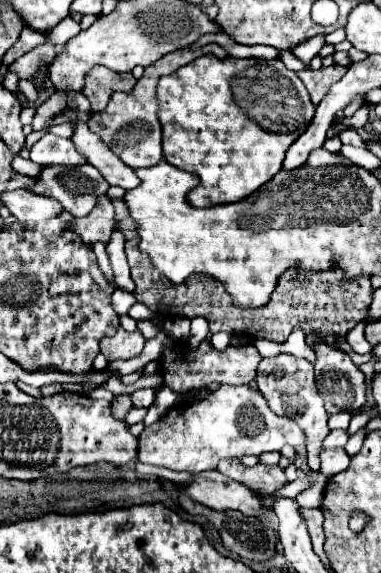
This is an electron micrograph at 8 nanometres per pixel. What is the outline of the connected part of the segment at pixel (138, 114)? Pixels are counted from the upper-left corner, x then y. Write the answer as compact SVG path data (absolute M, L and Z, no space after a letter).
M208 43L200 49L180 49L176 53L168 53L160 57L156 63L148 65L144 69L142 79L134 85L132 91L128 93L112 93L108 105L100 113L92 113L88 119L88 127L92 133L96 133L110 149L116 153L128 167L152 167L160 163L162 159L162 125L158 121L158 99L156 99L156 83L162 75L174 73L178 67L202 57L202 55L216 55L220 59L228 59L230 55L226 53L224 47L216 43Z

